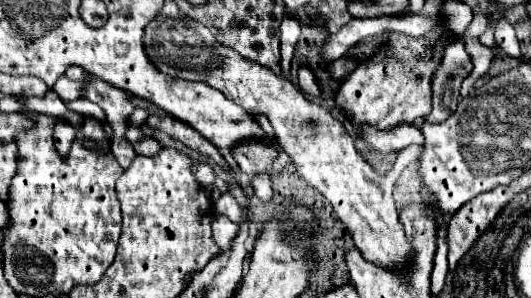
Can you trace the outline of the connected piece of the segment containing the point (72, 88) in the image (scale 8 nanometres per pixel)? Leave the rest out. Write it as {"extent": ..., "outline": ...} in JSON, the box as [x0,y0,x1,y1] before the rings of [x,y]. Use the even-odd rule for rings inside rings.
{"extent":[54,75,82,101],"outline":[[[62,75],[54,85],[54,91],[58,93],[58,97],[66,99],[66,101],[78,99],[80,97],[80,89],[82,89],[82,81],[70,81],[66,75]]]}

